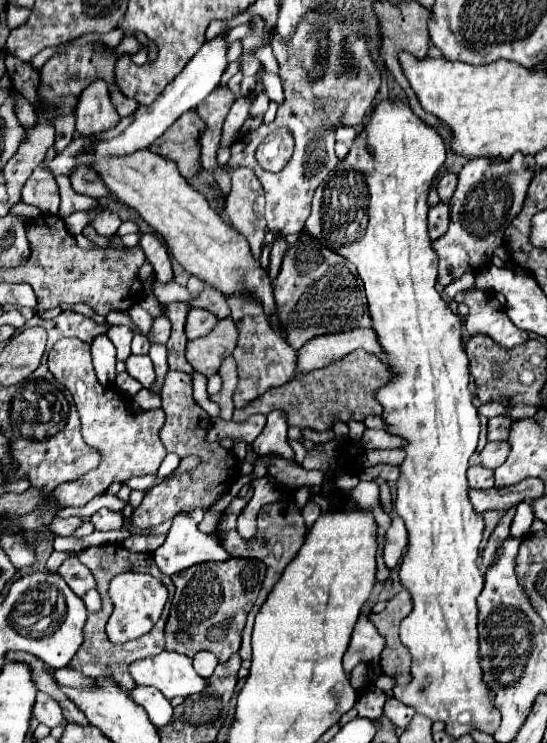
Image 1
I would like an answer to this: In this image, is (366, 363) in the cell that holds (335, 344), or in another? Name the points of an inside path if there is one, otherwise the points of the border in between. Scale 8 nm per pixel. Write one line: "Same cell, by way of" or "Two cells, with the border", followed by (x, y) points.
Two cells, with the border (297, 373), (311, 372), (312, 370), (324, 368), (324, 366), (328, 366), (328, 364), (336, 360), (341, 360), (344, 356), (358, 350), (380, 356)

